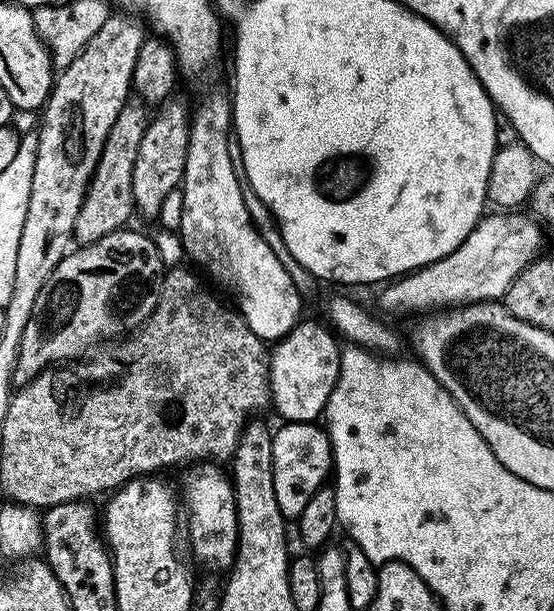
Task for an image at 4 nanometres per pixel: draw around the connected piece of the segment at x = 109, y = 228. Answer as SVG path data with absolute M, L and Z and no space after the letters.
M133 96L121 108L116 122L110 127L105 146L102 147L101 158L98 159L82 206L79 207L77 221L74 223L74 241L78 245L99 241L105 234L124 227L130 216L134 215L133 162L137 160L138 147L141 146L148 119L149 110L146 103Z

